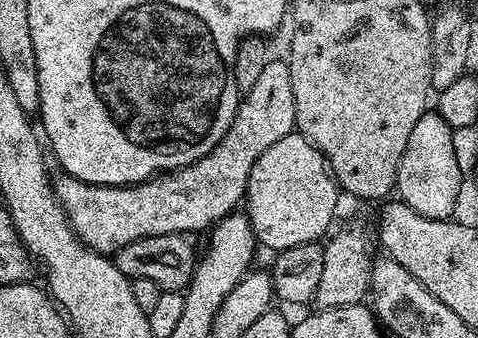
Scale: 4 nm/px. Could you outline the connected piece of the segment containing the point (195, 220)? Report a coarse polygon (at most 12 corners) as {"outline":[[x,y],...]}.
{"outline":[[289,62],[265,65],[228,133],[132,187],[65,173],[54,192],[101,255],[205,232],[295,130]]}

